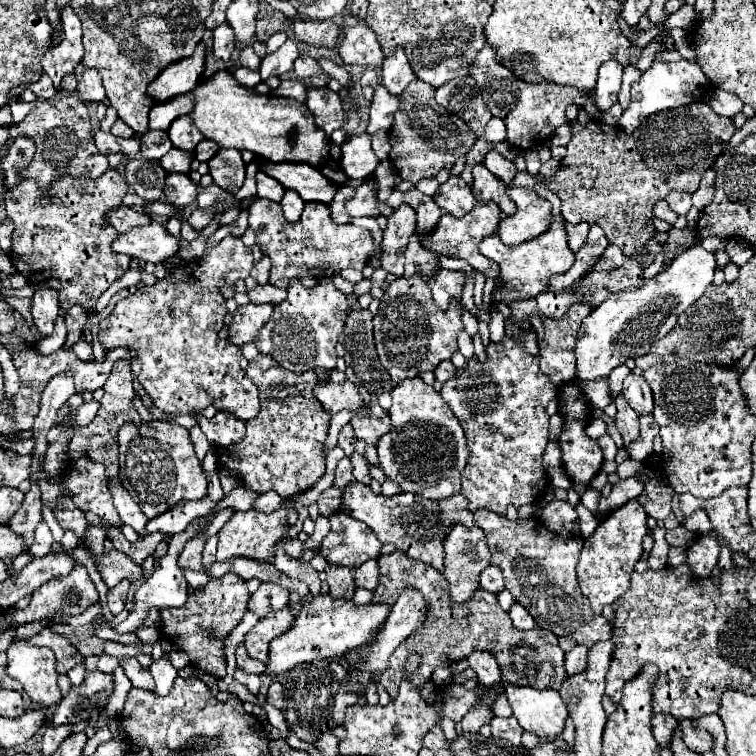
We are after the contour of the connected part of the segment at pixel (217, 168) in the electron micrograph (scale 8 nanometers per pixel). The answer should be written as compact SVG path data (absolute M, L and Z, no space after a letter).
M218 150L210 160L210 174L214 182L230 192L238 192L246 178L246 164L240 156L240 150Z

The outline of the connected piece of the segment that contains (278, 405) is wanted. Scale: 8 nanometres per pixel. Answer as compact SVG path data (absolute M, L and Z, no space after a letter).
M268 354L250 360L246 376L260 390L260 412L246 422L246 438L228 448L218 448L218 464L242 478L242 484L256 490L276 490L282 498L312 488L326 472L324 440L328 436L330 414L314 398L318 376L314 372L294 374L284 370Z

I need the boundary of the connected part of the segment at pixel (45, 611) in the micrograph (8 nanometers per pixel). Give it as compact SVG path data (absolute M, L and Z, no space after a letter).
M76 564L74 570L64 576L64 578L54 578L50 582L46 582L44 586L40 586L34 594L32 594L32 602L28 606L28 610L18 610L12 618L12 626L18 624L26 624L26 622L34 622L34 620L42 620L42 618L52 618L58 612L64 612L68 616L78 616L82 614L88 606L92 606L94 602L98 602L98 592L94 582L88 576L88 570L84 564Z

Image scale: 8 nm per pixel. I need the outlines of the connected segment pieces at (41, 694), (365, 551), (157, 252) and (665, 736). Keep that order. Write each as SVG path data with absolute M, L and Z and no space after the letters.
M12 644L8 650L6 674L18 680L32 702L52 708L60 702L62 692L56 684L54 654L48 648L32 644Z
M336 512L330 518L332 530L320 544L320 554L328 564L358 568L362 562L380 556L382 542L364 524L344 512Z
M158 222L128 230L126 234L120 234L110 246L114 252L128 254L132 258L152 264L164 262L178 252L178 240L168 234L168 230Z
M654 714L652 718L652 732L654 732L654 738L658 740L660 746L670 746L670 738L674 736L674 730L678 726L678 720L670 718L668 714Z

